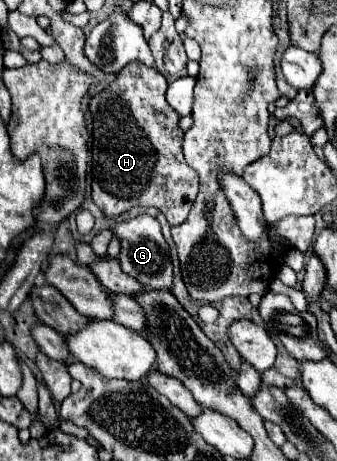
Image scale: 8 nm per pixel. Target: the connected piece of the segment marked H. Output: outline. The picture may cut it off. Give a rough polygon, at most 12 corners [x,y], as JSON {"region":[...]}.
{"region":[[133,61],[89,101],[91,199],[187,219],[181,155],[167,79]]}

